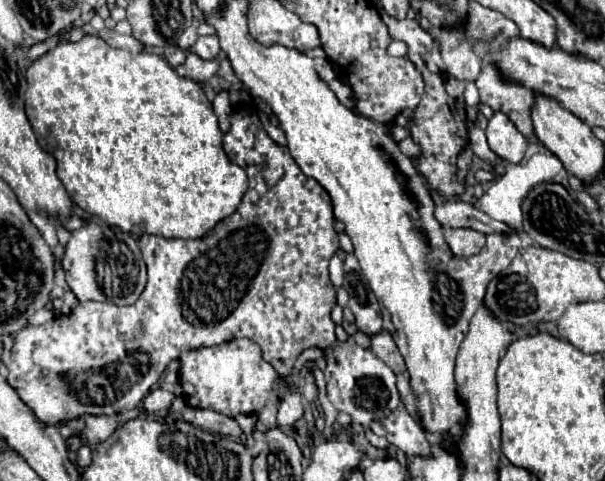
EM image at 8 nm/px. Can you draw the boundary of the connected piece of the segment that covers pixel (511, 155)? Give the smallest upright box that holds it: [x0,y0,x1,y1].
[486,112,528,162]

